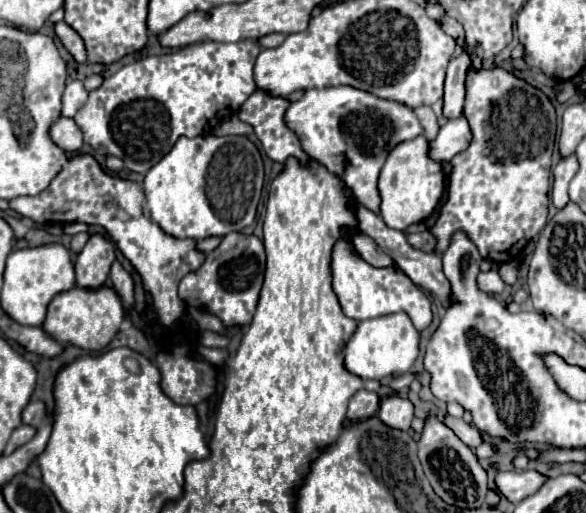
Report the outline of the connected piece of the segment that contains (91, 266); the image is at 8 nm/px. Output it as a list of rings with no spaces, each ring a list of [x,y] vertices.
[[[96,234],[88,240],[84,250],[78,254],[74,270],[76,270],[76,286],[80,288],[100,288],[110,272],[114,256],[114,244],[104,236]]]

